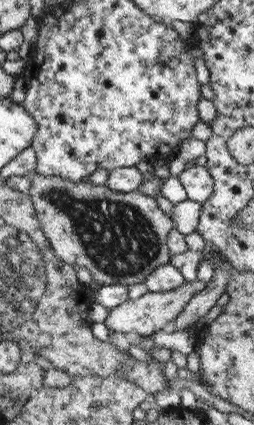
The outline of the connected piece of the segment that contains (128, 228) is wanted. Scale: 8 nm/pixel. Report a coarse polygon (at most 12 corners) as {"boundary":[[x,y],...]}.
{"boundary":[[32,173],[56,258],[142,283],[175,228],[155,199]]}

